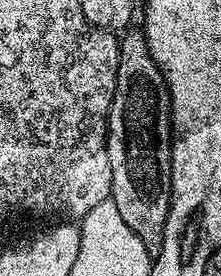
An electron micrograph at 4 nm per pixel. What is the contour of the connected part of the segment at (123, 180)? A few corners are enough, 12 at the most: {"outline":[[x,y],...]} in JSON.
{"outline":[[120,37],[111,198],[150,254],[171,194],[169,87]]}

